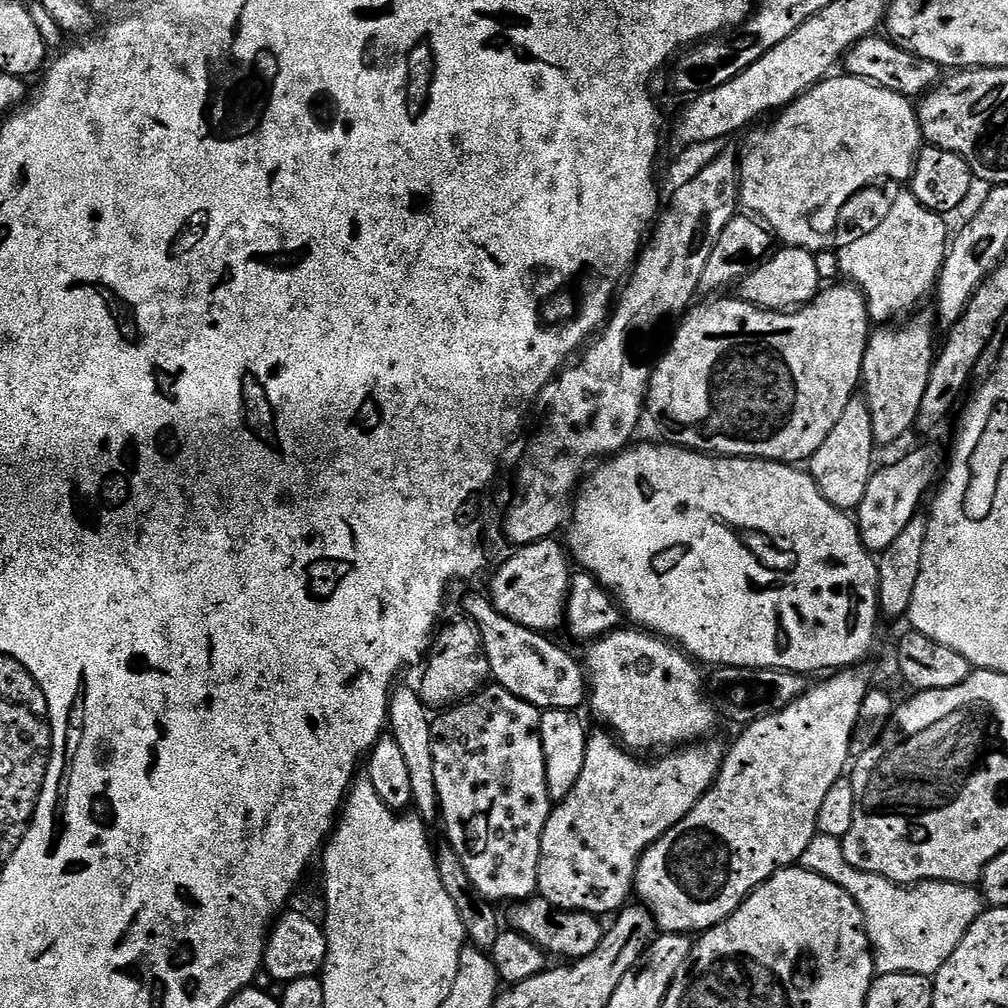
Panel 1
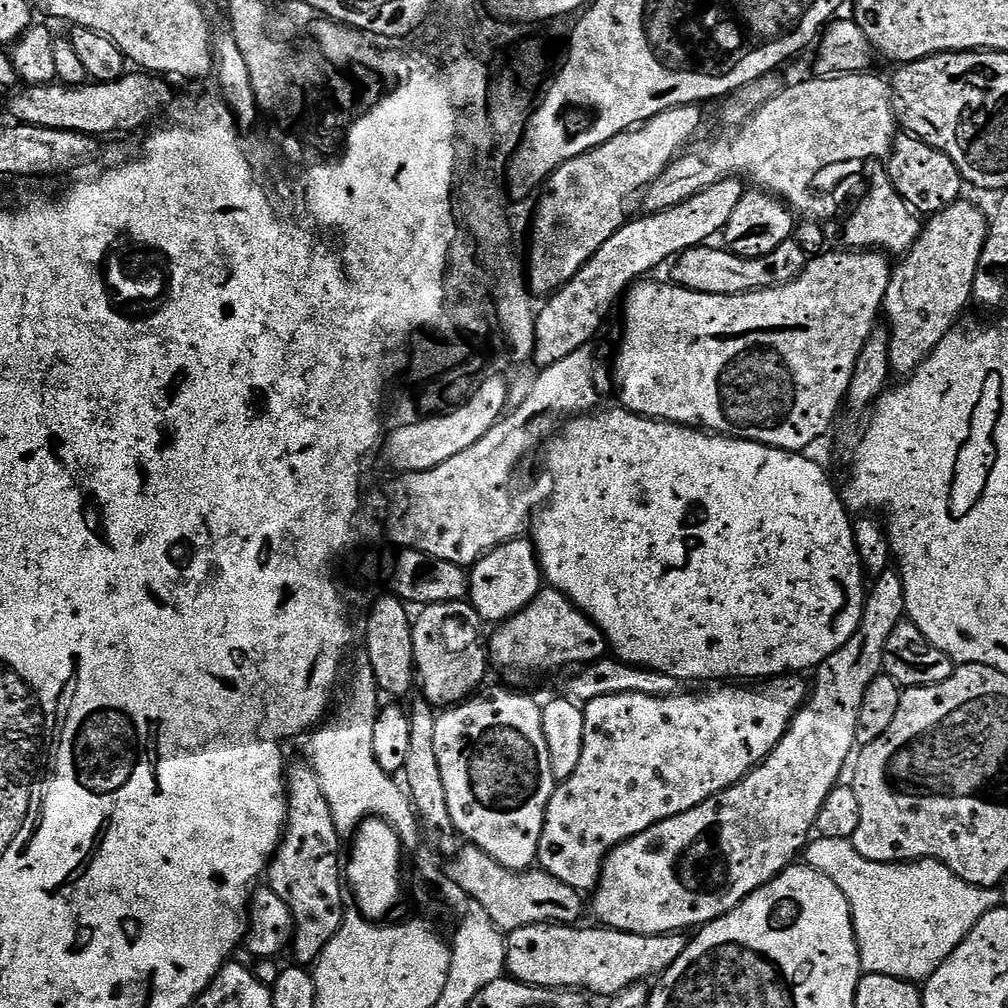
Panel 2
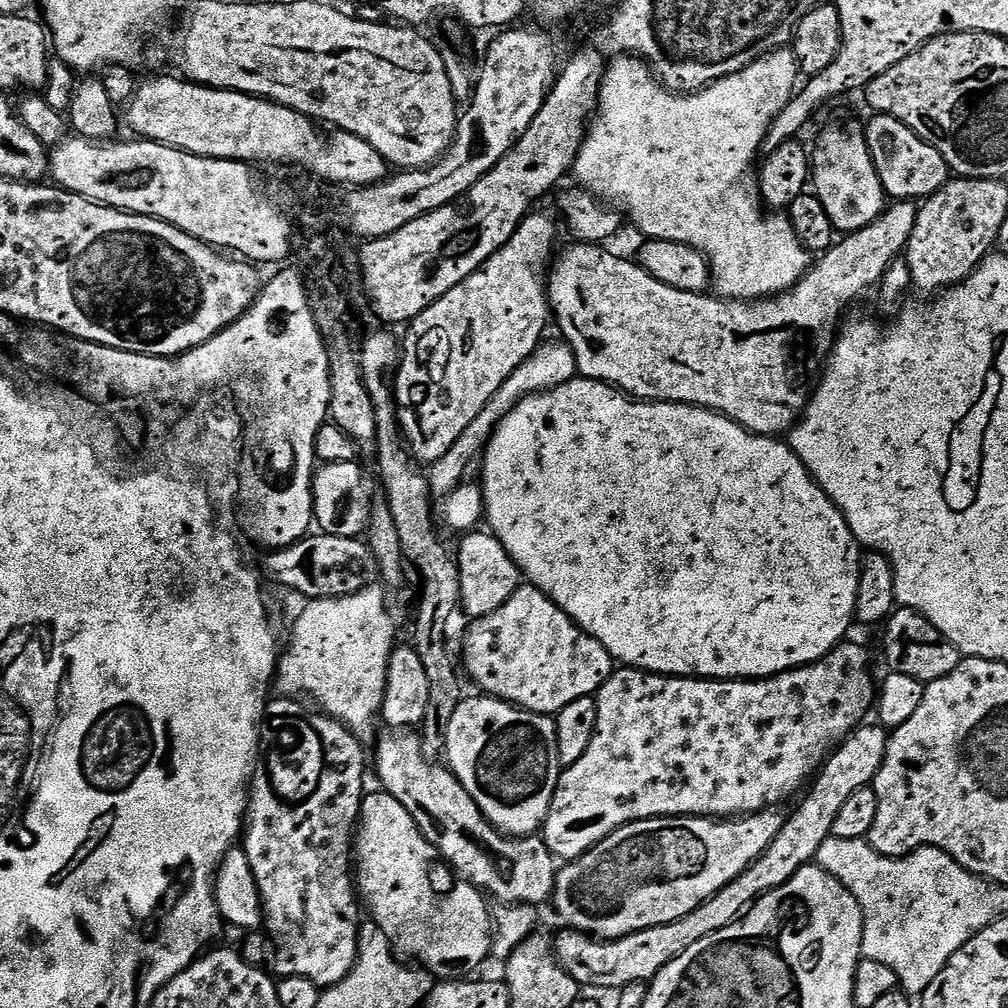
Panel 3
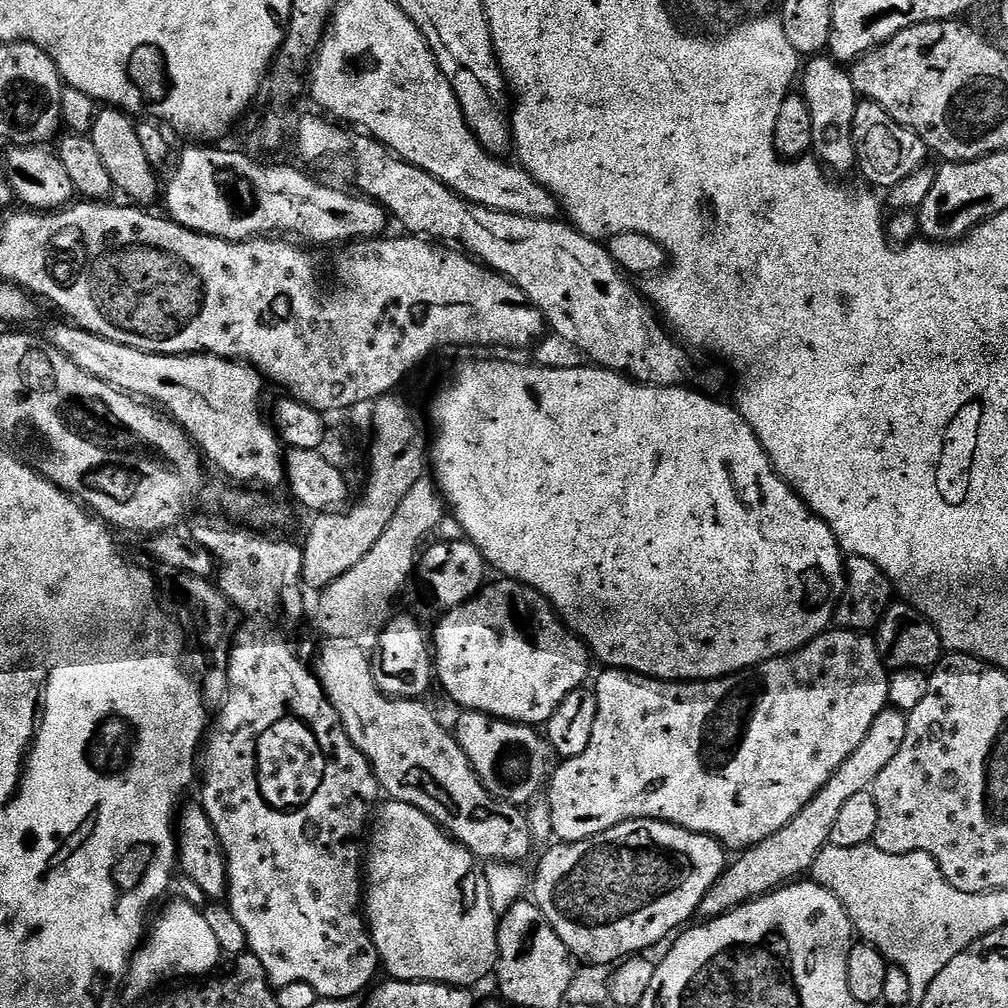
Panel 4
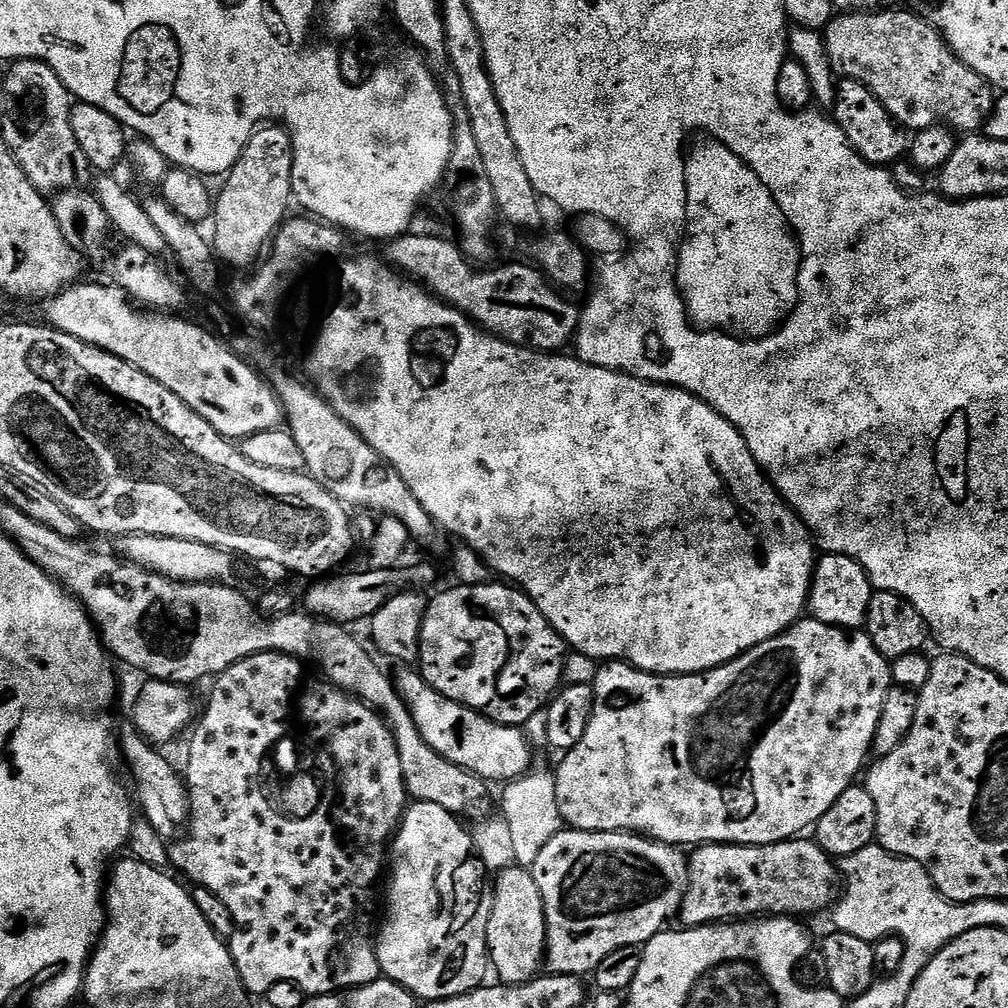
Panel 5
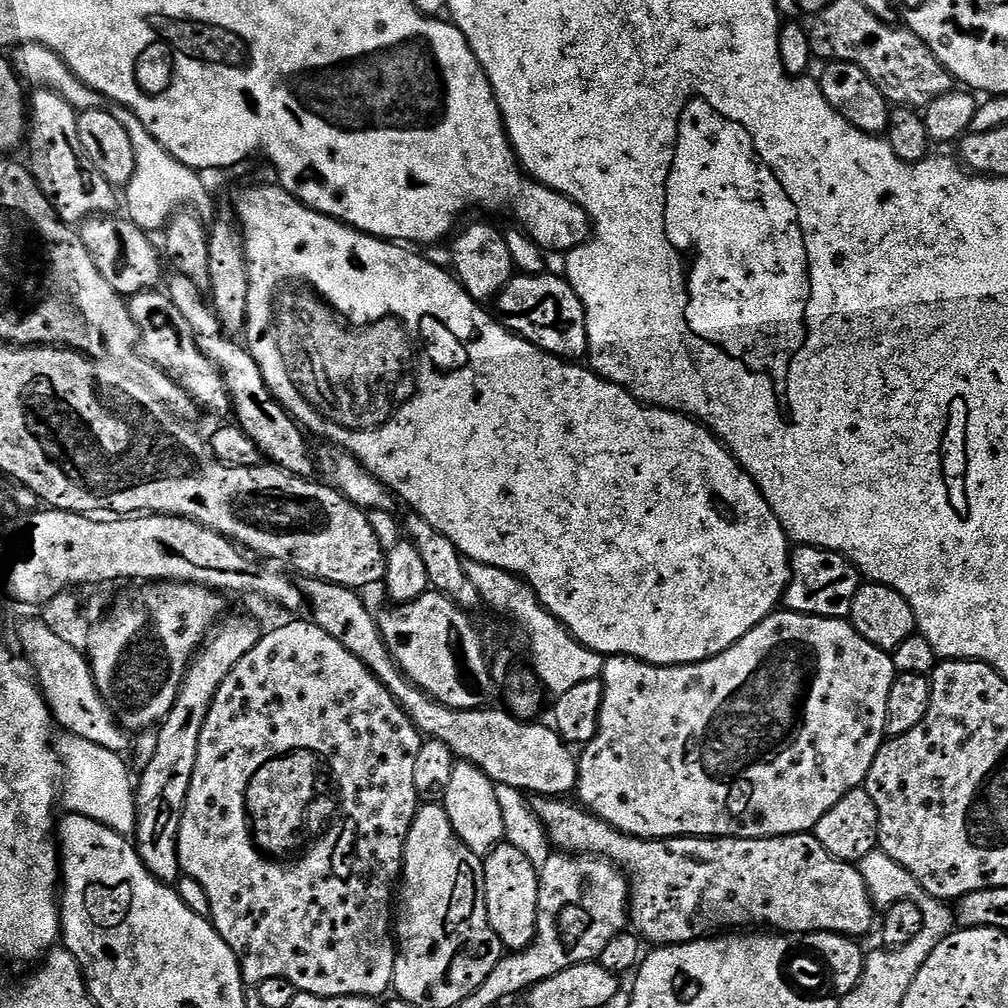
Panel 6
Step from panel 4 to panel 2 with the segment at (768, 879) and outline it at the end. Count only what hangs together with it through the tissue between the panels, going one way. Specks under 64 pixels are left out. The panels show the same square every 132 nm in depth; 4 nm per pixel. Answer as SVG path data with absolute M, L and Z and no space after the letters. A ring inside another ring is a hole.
M531 924L507 933L507 975L534 988L601 992L604 998L617 996L624 988L662 974L686 950L689 937L679 932L643 936L619 932L616 928L580 928L571 924Z

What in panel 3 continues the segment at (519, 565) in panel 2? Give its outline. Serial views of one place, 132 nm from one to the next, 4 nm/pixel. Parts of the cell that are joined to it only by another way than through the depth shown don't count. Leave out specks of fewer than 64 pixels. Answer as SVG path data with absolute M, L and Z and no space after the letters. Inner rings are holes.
M473 530L463 537L460 544L460 564L458 560L458 600L464 603L464 612L468 618L485 616L498 606L502 606L521 587L520 568L502 546L497 536L491 531Z

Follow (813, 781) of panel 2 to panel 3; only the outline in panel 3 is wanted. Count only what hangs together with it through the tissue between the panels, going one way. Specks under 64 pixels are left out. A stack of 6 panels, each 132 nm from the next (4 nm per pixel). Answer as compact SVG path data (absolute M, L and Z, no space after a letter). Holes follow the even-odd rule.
M765 810L754 812L750 816L741 816L739 818L709 818L706 816L662 816L654 820L635 820L632 824L622 826L618 830L611 832L602 842L594 845L589 852L582 854L576 860L567 861L556 873L556 889L552 892L551 903L556 904L556 912L565 920L569 929L578 932L587 932L593 938L602 940L619 940L622 936L629 936L635 932L641 932L654 926L662 926L666 922L681 920L690 910L694 910L702 902L712 899L712 896L718 890L722 890L738 874L742 874L759 858L778 838L778 830L782 830L786 816L780 813L780 810Z

